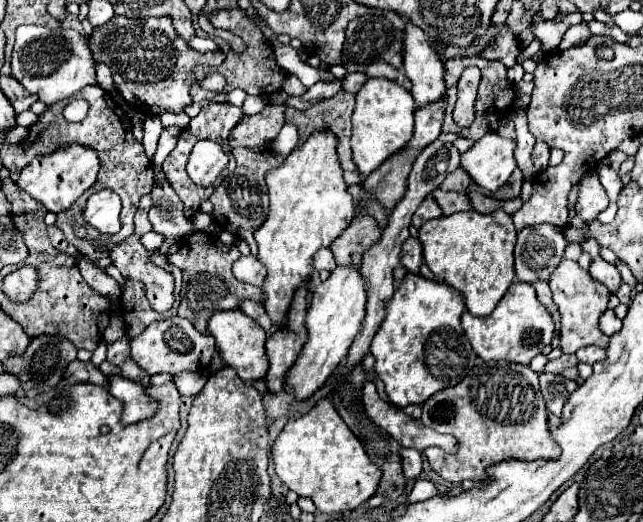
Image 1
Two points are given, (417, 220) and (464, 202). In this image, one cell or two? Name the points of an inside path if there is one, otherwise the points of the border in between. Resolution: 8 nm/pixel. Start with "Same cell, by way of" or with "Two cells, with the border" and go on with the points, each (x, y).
Two cells, with the border (432, 194), (434, 196), (434, 199), (436, 199), (436, 203), (440, 205), (440, 207), (443, 209), (443, 216)

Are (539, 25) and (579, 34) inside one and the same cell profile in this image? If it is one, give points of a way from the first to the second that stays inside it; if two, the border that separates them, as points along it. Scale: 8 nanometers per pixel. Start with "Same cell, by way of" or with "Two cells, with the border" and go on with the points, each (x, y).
Two cells, with the border (558, 50), (558, 47), (560, 46), (560, 43), (562, 42), (562, 39), (564, 38), (566, 31), (571, 26), (574, 26), (582, 22)

